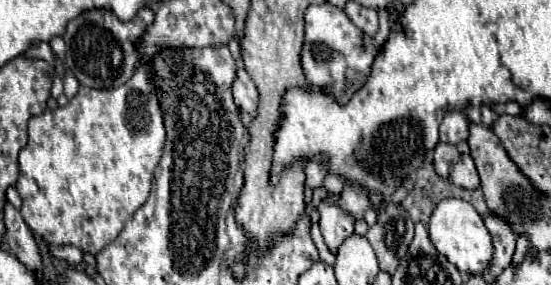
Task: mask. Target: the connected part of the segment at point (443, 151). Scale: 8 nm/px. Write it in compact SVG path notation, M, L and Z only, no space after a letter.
M439 143L435 147L435 159L433 159L433 167L435 167L435 173L441 175L441 177L447 177L449 175L449 169L451 165L459 159L459 153L455 149L455 145L447 145L447 143Z

